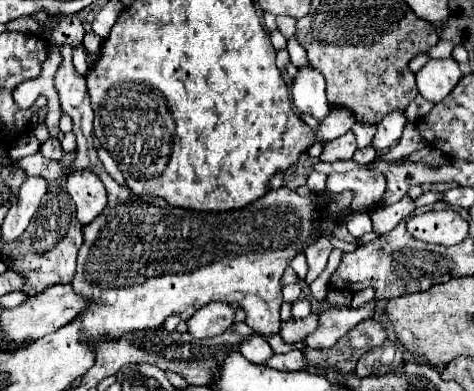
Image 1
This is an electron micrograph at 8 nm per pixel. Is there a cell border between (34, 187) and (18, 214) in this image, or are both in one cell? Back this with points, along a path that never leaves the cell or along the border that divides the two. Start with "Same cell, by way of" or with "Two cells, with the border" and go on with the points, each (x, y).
Same cell, by way of (25, 201)

